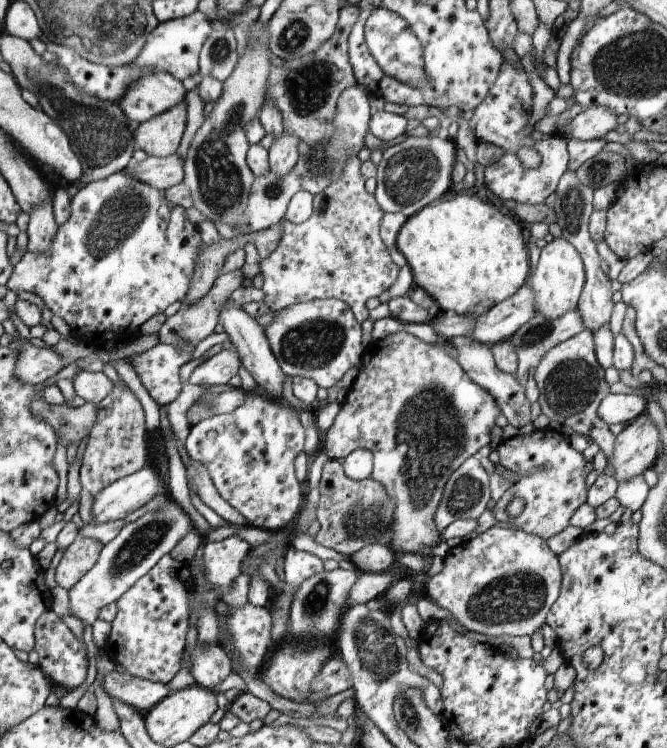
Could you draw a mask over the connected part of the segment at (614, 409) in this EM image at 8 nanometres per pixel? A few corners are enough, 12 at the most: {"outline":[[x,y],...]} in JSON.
{"outline":[[609,393],[598,417],[608,426],[628,424],[646,412],[647,400]]}

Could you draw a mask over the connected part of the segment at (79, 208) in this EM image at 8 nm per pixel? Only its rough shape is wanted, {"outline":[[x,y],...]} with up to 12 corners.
{"outline":[[87,182],[5,285],[115,343],[188,293],[184,207]]}

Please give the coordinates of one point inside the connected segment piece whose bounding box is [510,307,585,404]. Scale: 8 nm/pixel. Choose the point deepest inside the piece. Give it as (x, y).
(533, 341)

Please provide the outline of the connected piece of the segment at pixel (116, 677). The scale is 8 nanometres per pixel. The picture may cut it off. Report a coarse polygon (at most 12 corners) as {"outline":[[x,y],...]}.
{"outline":[[107,673],[102,687],[143,715],[170,694],[167,684]]}

